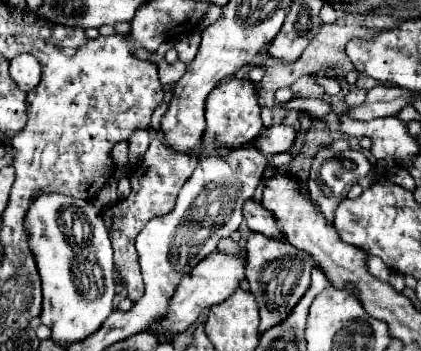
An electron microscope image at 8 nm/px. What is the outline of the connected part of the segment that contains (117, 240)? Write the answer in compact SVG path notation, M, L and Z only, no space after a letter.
M152 141L146 155L144 155L144 161L130 175L130 185L132 185L130 195L102 211L102 219L108 227L112 247L114 247L114 263L116 263L118 273L122 275L122 279L128 287L128 299L134 301L134 303L144 293L144 283L142 283L142 275L140 275L140 267L138 267L138 255L136 255L134 239L150 219L166 215L174 209L178 191L186 183L186 179L192 175L196 165L198 165L196 155L174 155L174 151L164 147L162 141Z

